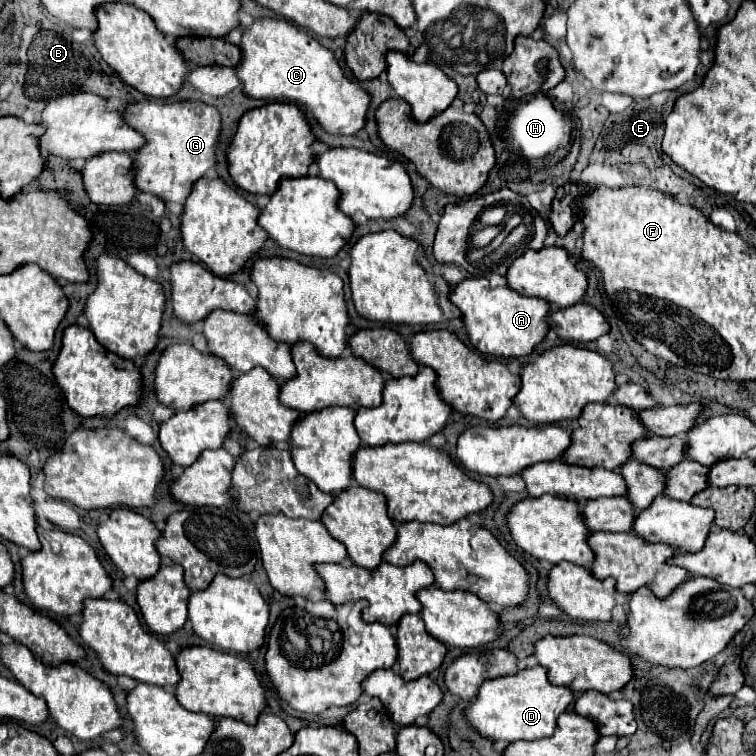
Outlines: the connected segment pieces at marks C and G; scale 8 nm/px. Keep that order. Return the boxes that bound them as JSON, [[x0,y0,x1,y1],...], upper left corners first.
[[238,18,372,136],[124,100,220,204]]

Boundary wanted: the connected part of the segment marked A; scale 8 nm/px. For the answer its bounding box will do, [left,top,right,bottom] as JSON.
[450,278,550,358]

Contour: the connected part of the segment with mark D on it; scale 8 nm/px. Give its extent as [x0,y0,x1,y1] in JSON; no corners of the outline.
[466,666,574,740]

